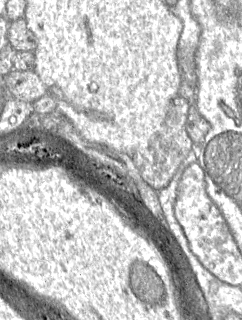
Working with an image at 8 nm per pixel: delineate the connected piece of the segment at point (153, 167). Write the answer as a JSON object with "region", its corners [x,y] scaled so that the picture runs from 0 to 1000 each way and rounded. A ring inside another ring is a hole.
{"region":[[[727,300],[690,350],[682,381],[661,409],[628,431],[616,453],[545,484],[550,506],[579,538],[587,559],[636,594],[682,588],[802,466],[802,450],[769,409],[781,319],[752,300]]]}

